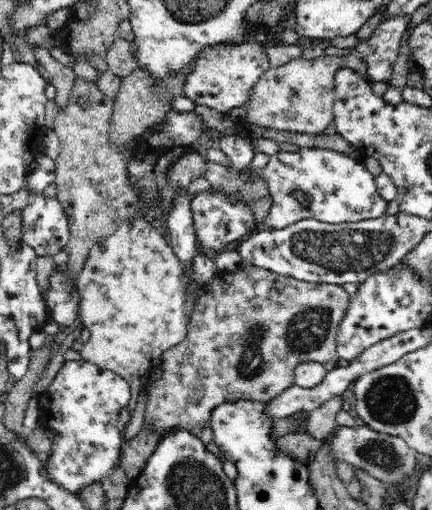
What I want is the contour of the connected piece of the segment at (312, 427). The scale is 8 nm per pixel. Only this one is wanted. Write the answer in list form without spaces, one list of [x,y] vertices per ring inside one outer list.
[[[334,396],[322,404],[320,407],[315,408],[308,412],[307,425],[305,430],[310,436],[324,441],[330,432],[336,426],[336,413],[340,412],[343,406],[342,396]]]

